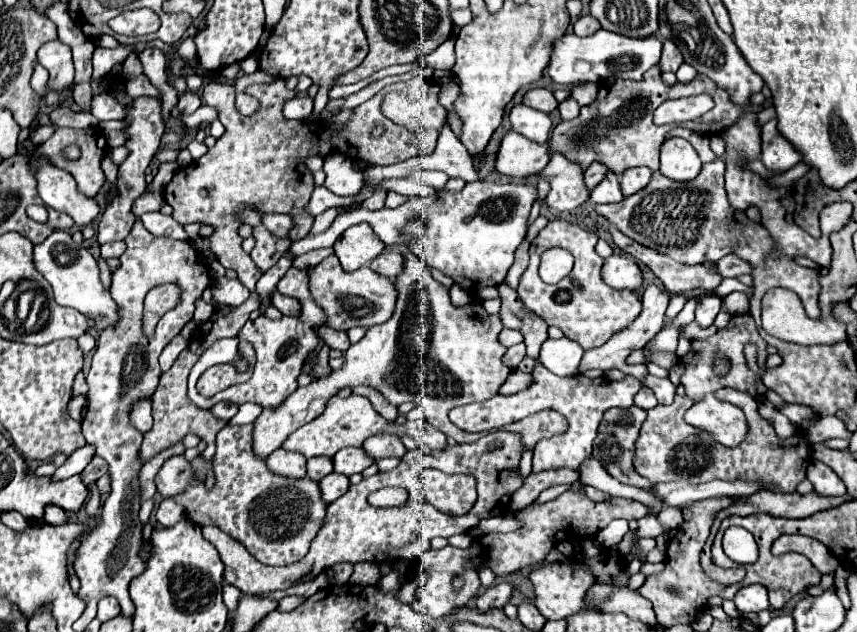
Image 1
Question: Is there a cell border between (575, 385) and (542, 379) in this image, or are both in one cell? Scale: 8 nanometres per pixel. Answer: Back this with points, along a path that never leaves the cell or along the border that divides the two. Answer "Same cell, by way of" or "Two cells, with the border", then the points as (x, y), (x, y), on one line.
Same cell, by way of (558, 384)

